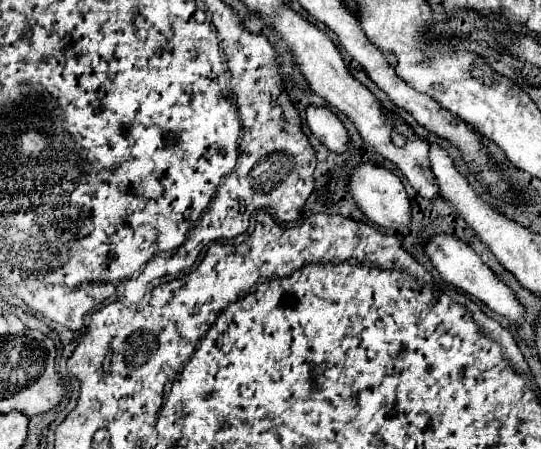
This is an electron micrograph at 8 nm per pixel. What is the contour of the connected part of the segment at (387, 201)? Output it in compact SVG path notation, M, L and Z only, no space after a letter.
M359 163L351 169L347 187L349 187L349 195L353 197L357 207L363 211L363 215L369 217L369 221L373 221L381 227L391 227L391 229L409 223L411 207L409 207L407 191L405 191L401 179L397 175L393 175L389 169L373 165L373 163Z

